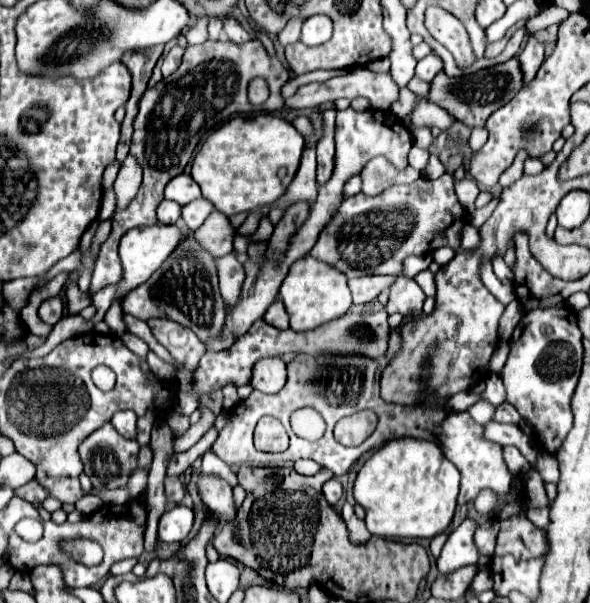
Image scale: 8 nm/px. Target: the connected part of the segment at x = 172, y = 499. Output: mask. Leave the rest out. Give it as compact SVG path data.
M166 475L166 479L164 479L164 493L166 493L168 505L178 505L186 491L184 491L184 485L182 485L182 481L178 477L168 477Z

